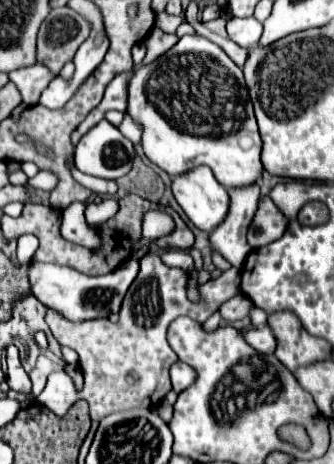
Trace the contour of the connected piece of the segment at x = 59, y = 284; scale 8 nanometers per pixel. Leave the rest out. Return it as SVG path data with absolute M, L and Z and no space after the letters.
M135 258L125 260L123 264L119 264L119 268L101 276L87 276L67 266L37 264L37 260L31 260L27 264L27 278L31 284L31 292L37 296L37 300L55 312L61 312L61 316L71 322L109 318L109 314L117 314L123 296L127 294L137 272L139 272L139 262Z

